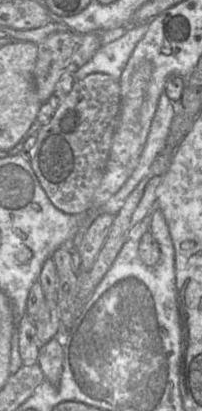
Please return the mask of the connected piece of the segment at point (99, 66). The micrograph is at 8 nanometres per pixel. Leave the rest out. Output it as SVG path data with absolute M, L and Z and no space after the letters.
M148 23L129 26L123 36L101 46L86 64L74 72L74 80L81 80L91 73L104 73L119 81L133 50L147 32L147 28Z

